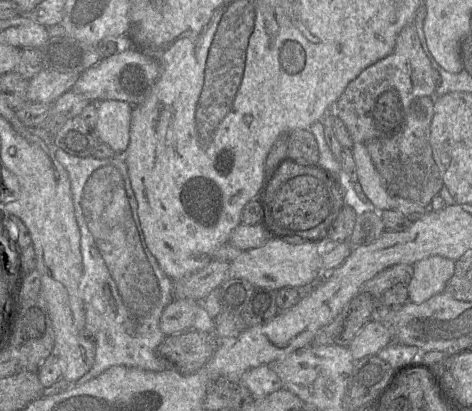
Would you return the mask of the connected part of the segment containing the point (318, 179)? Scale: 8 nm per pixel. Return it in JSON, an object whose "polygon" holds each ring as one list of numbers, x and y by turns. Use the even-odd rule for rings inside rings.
{"polygon":[[290,162,276,172,265,193,265,225,272,233,303,240,320,236,330,213,330,194,323,173]]}

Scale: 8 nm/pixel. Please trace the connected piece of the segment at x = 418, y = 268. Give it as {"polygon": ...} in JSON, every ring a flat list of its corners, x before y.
{"polygon":[[431,256,414,264,414,274,407,285,409,301,420,304,444,291,455,272,455,262,442,256]]}

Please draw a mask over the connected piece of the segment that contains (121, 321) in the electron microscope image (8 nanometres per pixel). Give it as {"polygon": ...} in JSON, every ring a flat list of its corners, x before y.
{"polygon":[[56,147,55,156,69,175,75,217,80,230,83,272,79,295,85,310,85,331,95,343,93,367,74,383,74,387,96,378,112,366,126,366,146,371,166,370,156,350,165,339,160,319,165,307,174,300,173,280,159,266,149,251,137,213,128,167,122,155,112,158,77,157]]}

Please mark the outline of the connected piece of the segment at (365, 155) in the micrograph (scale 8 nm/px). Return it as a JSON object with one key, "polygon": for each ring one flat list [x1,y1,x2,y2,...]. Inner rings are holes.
{"polygon":[[354,143,351,149,357,168,358,182,366,197,377,211,392,209,392,198,377,172,370,154,363,143]]}

